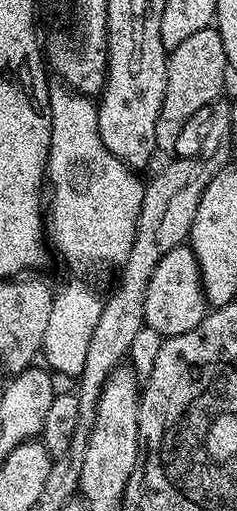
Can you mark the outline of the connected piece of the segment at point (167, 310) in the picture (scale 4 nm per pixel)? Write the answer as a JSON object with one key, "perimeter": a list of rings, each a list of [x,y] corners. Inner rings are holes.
{"perimeter":[[[181,245],[170,249],[154,269],[144,294],[144,321],[161,337],[190,333],[206,314],[204,283],[200,280],[200,266],[191,246]]]}

